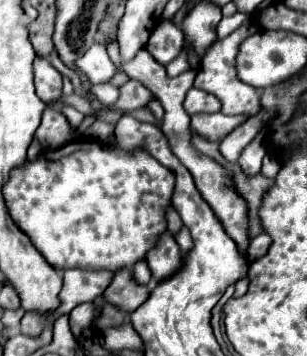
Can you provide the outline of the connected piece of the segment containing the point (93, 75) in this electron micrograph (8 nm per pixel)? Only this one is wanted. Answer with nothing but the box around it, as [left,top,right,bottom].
[77,43,115,83]

